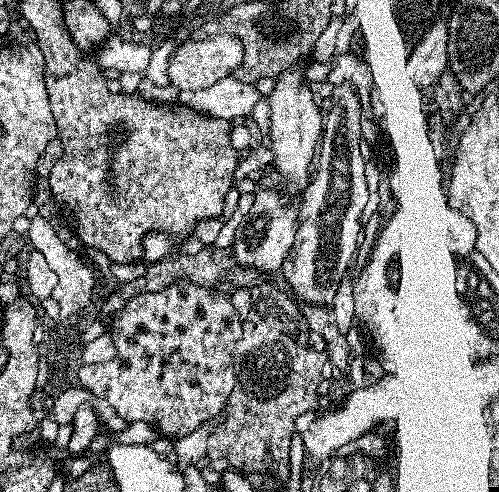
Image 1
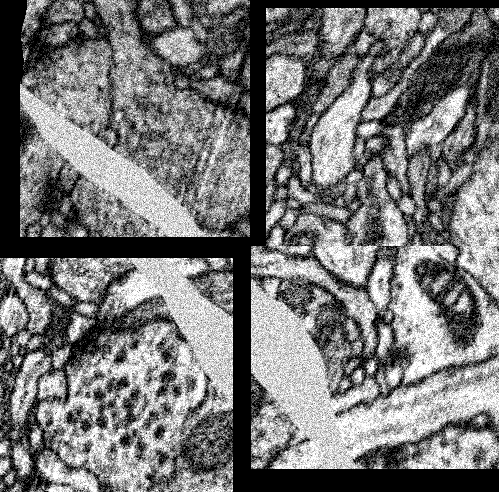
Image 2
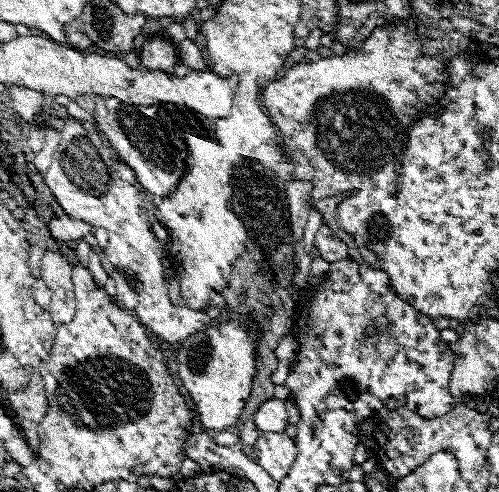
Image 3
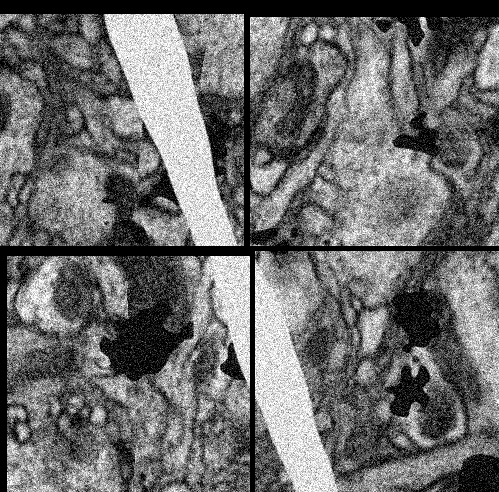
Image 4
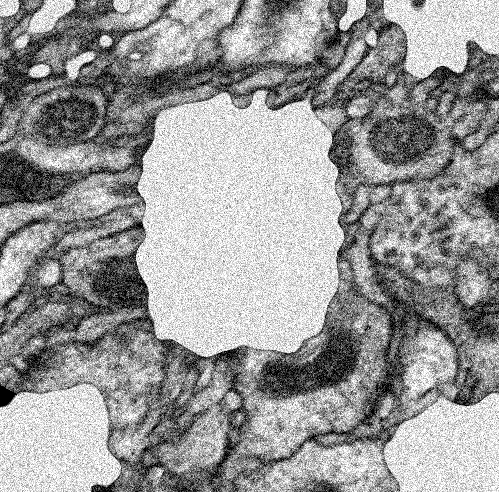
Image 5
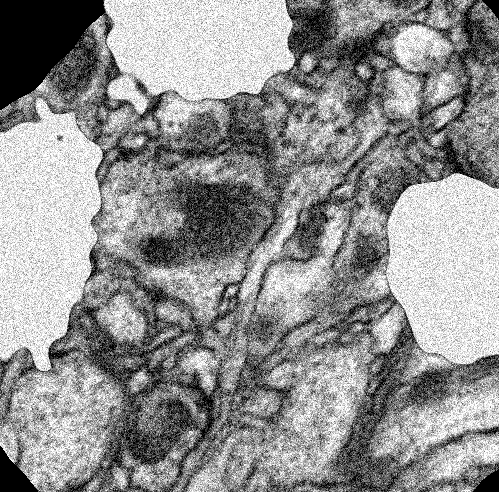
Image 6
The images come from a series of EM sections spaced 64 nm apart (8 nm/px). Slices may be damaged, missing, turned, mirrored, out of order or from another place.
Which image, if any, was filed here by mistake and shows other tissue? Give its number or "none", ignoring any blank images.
3

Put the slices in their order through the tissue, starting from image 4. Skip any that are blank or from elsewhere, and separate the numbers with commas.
4, 6, 5, 1, 2

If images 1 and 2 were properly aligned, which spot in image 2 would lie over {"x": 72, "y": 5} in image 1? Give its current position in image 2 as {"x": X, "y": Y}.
{"x": 151, "y": 1}

